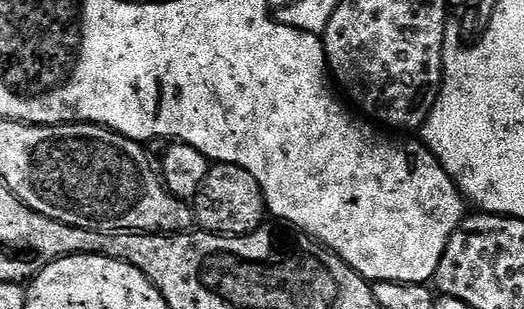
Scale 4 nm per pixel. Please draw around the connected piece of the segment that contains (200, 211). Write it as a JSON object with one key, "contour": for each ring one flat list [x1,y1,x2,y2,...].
{"contour":[[218,162,209,165,206,180,202,180,190,205,195,225,205,234,222,234,225,238,237,238,254,232,266,222,264,193,258,180,254,180,254,176,246,172,246,168,234,164]]}

